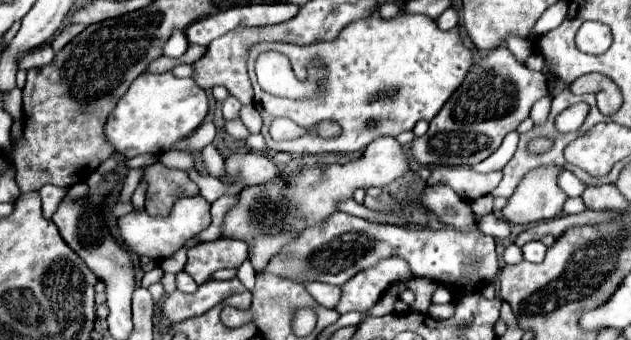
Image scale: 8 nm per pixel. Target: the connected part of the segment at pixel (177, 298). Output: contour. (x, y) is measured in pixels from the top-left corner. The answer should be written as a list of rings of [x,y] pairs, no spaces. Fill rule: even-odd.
[[[239,278],[205,282],[193,294],[183,294],[183,292],[175,290],[173,294],[167,294],[163,300],[161,320],[167,320],[167,324],[171,324],[171,322],[177,324],[177,322],[183,322],[191,316],[205,314],[209,308],[213,308],[215,304],[219,304],[227,296],[243,292],[243,290],[245,288]]]

